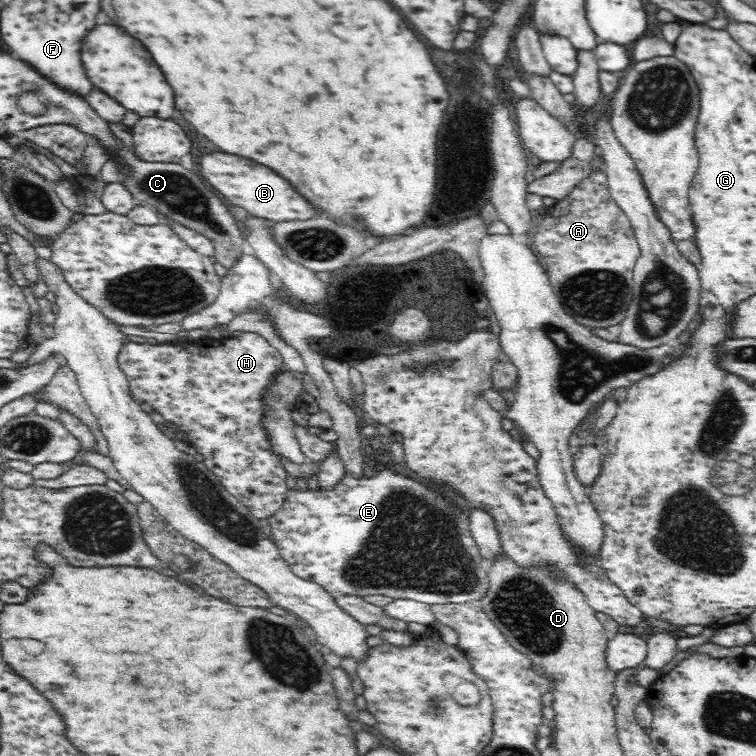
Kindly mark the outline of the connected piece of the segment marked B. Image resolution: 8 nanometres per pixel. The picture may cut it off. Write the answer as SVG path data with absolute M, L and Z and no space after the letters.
M208 154L202 156L202 174L204 180L212 185L214 190L224 194L230 202L244 206L249 216L260 217L274 222L288 222L288 220L310 220L320 215L320 210L312 210L296 190L292 190L292 184L286 178L280 178L274 170L268 170L268 166L260 166L258 162L232 156L232 154Z

